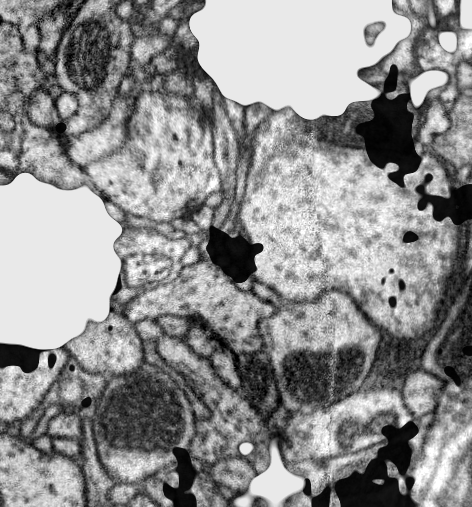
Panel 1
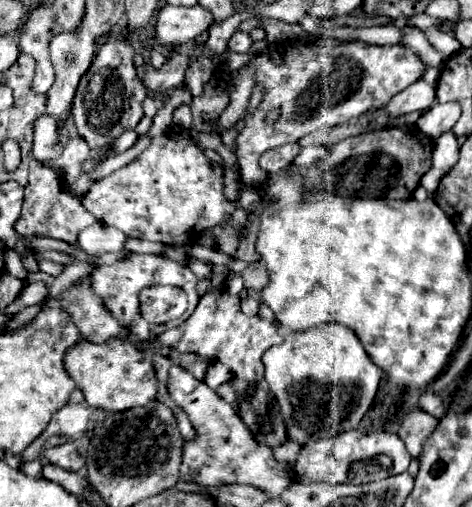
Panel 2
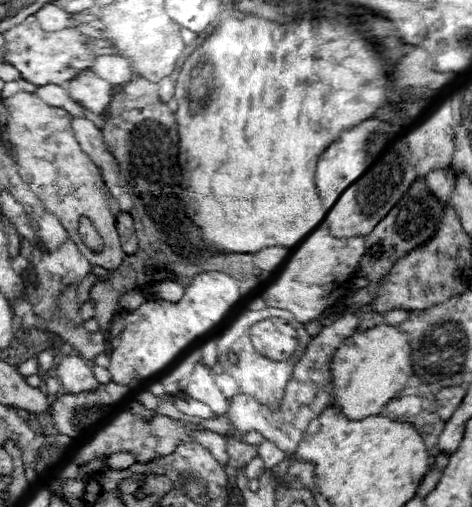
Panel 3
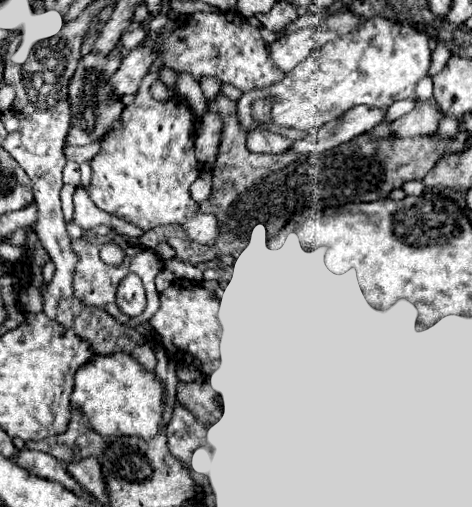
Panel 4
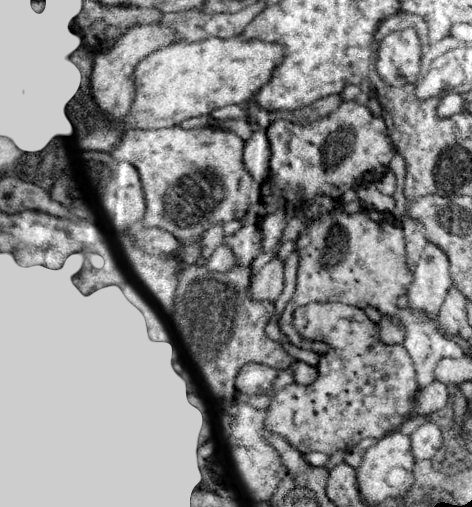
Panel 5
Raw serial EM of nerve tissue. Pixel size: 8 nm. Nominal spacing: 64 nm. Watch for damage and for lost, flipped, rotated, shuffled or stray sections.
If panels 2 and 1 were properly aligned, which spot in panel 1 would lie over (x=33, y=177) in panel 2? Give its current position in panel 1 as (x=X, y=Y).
(x=29, y=143)

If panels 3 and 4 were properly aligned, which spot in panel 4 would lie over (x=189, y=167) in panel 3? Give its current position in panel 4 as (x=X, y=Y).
(x=342, y=212)

